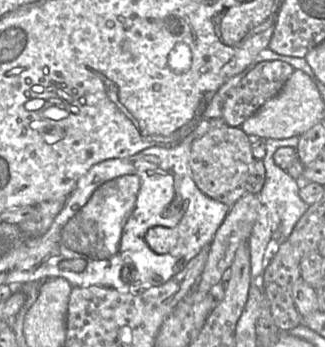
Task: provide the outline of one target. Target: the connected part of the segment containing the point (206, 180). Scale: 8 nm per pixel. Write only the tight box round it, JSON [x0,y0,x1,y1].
[189,125,255,206]

